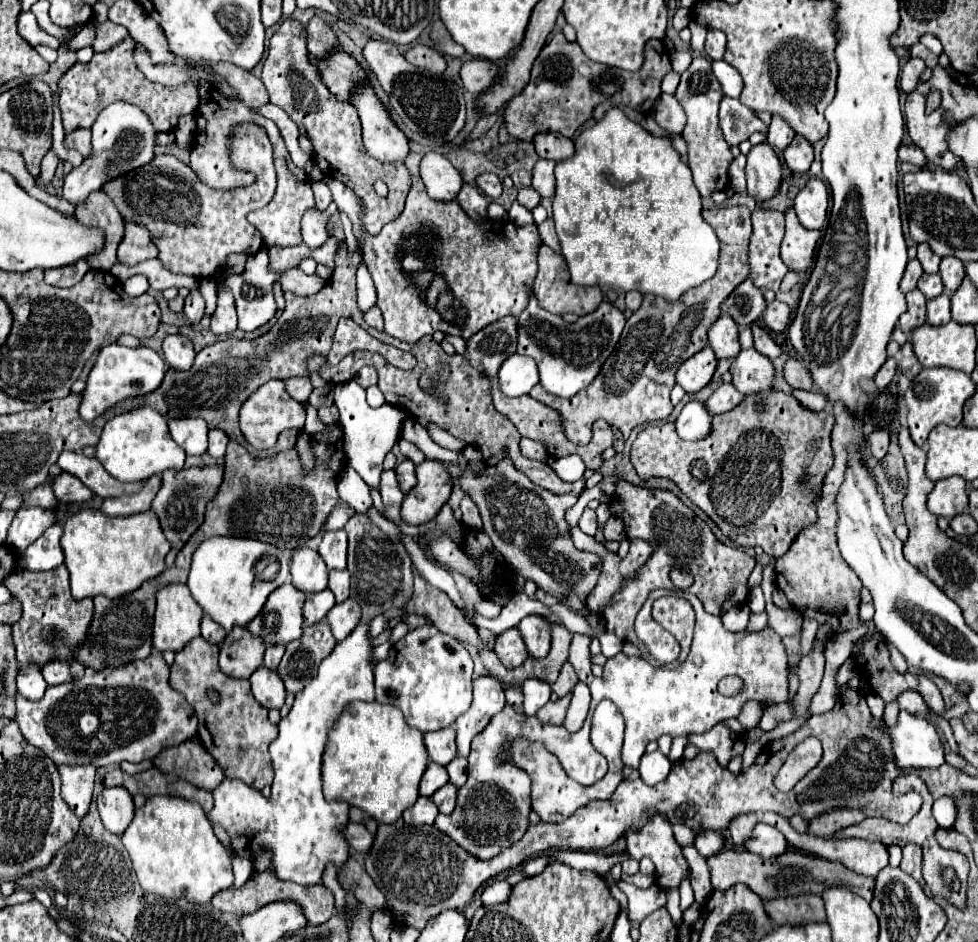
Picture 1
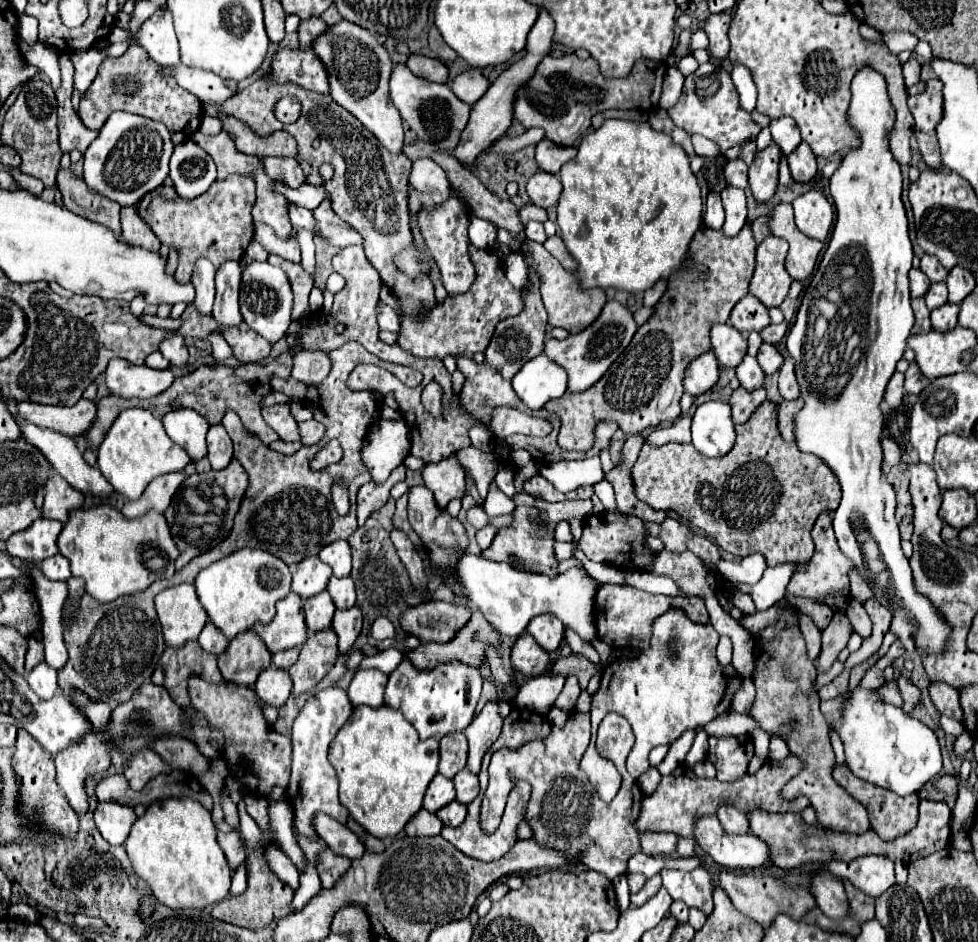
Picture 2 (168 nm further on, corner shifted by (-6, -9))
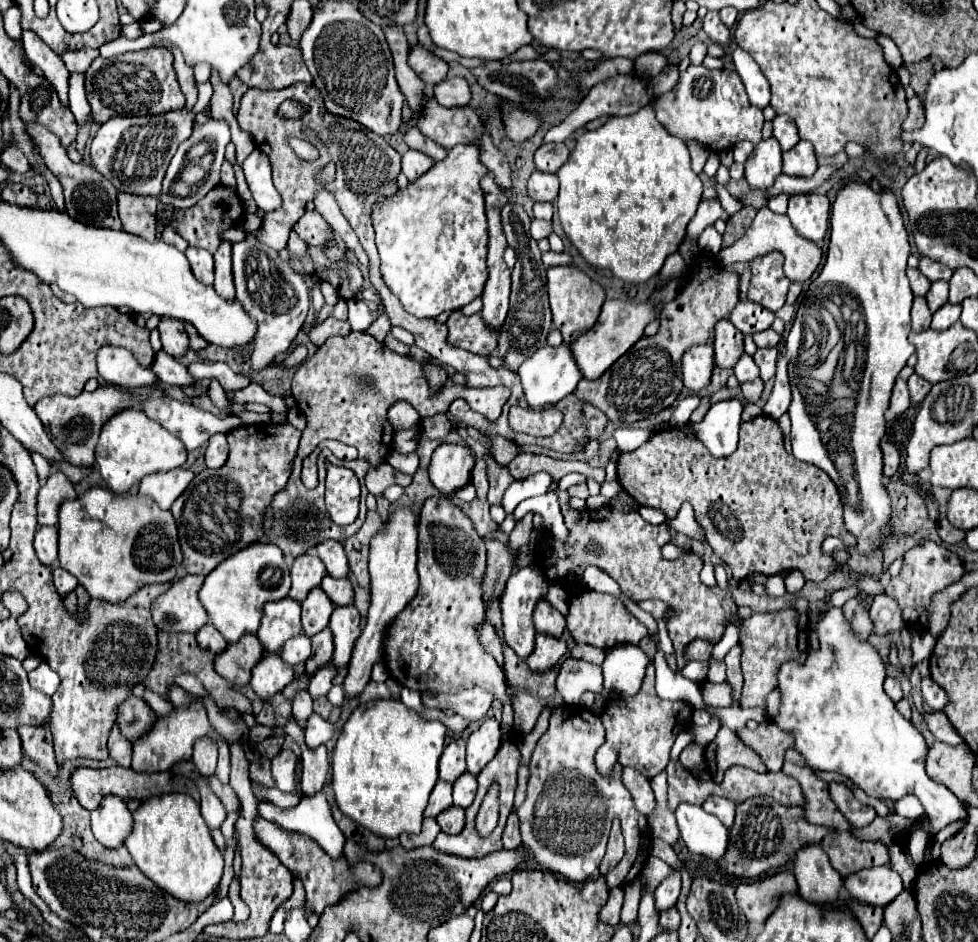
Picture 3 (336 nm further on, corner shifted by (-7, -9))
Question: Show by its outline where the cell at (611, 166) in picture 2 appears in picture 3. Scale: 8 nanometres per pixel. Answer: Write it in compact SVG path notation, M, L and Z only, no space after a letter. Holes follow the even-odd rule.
M644 106L640 112L636 112L634 116L622 116L622 118L610 118L602 128L594 130L594 132L584 132L578 140L576 140L576 148L572 150L568 162L556 172L558 180L560 180L560 194L558 194L558 216L562 222L562 228L568 236L568 240L576 246L576 250L586 258L586 262L594 268L608 268L612 270L612 274L620 280L632 282L632 284L640 284L640 282L648 282L650 278L654 278L660 268L664 266L666 256L674 254L682 242L682 236L686 236L686 226L692 220L692 216L696 214L696 208L700 204L700 196L702 196L702 182L698 178L698 174L694 174L692 166L690 166L690 154L686 148L684 140L678 140L676 136L670 136L670 132L656 120L654 110L650 106Z

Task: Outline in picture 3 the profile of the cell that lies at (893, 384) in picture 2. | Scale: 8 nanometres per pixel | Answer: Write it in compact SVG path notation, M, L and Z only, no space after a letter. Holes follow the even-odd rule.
M898 378L892 390L892 400L890 400L890 412L900 416L906 408L910 406L910 396L908 396L908 388L906 388L906 380Z

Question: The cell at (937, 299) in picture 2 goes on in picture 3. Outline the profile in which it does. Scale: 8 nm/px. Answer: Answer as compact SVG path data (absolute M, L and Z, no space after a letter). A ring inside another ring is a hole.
M934 282L926 294L926 300L930 312L936 312L940 306L944 306L948 302L948 282Z

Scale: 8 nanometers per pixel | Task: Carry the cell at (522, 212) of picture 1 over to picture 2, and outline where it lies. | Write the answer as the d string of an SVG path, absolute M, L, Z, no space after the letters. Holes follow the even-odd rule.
M533 222L533 224L527 224L527 238L531 238L531 240L537 240L537 242L545 242L545 238L547 238L547 234L545 234L545 230L543 230L543 224L539 224L539 222Z

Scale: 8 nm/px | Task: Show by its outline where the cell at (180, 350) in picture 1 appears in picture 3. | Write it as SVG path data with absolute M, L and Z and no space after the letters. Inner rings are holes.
M160 318L158 322L158 332L162 340L162 350L168 352L174 358L180 358L188 352L188 334L184 330L184 324L174 318Z

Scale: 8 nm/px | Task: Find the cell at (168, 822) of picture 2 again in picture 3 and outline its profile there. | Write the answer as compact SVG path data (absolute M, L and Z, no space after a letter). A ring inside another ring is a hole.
M162 794L144 800L134 812L134 828L124 846L142 874L186 902L202 902L222 878L222 852L210 836L210 828L200 814L200 804L188 794Z

